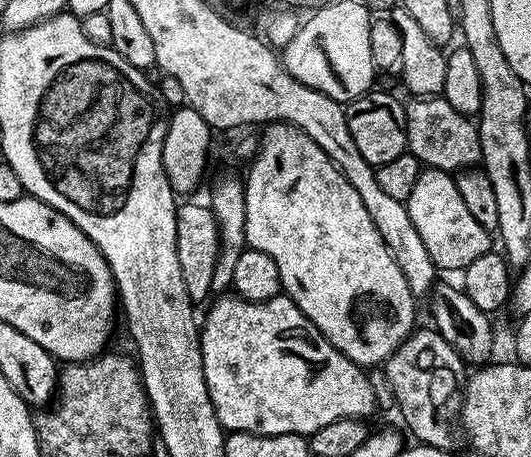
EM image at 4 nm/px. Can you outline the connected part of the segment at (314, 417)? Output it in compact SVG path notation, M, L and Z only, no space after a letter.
M219 296L210 303L210 306L211 311L208 312L207 319L202 319L201 322L199 343L205 368L205 384L209 388L209 400L213 400L215 415L224 431L237 434L264 434L265 436L281 436L282 434L309 436L313 432L317 432L317 428L325 428L325 424L333 424L333 420L341 420L342 418L366 419L367 414L376 413L375 393L371 387L368 371L364 367L358 366L356 362L351 362L337 348L333 348L331 341L308 320L305 312L301 312L301 308L297 308L297 304L293 304L291 298L280 296L264 302L247 302L238 296Z

